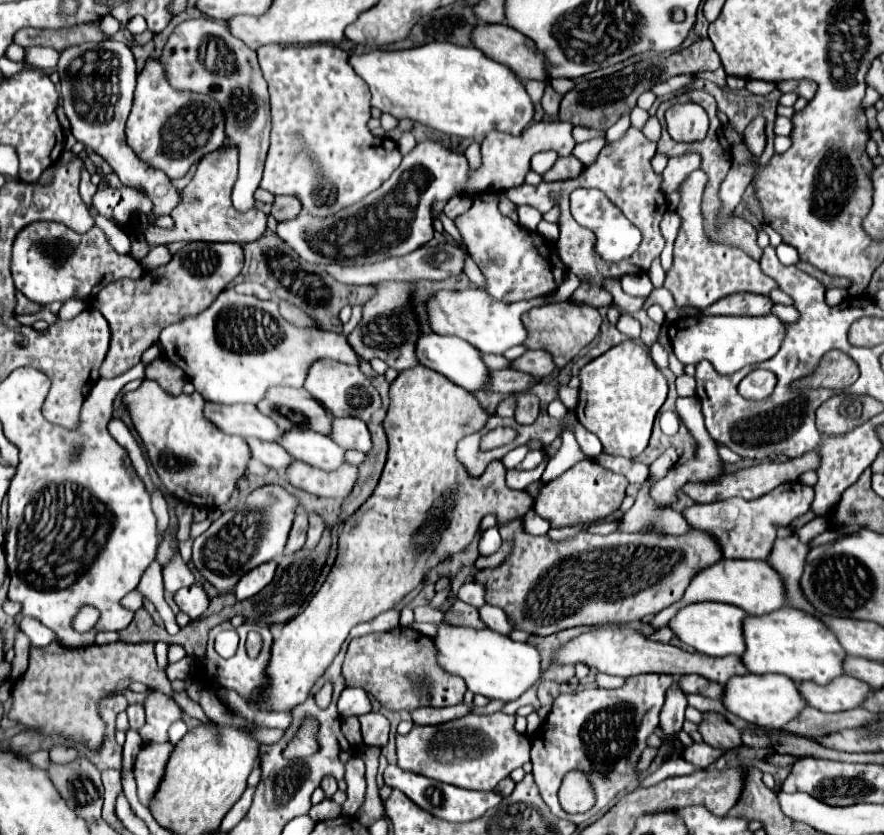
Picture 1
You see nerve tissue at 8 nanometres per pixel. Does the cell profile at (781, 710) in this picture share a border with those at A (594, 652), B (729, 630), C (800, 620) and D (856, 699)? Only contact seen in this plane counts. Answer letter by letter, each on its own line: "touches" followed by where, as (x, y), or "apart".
A: touches (733, 676)
B: apart
C: touches (775, 673)
D: touches (800, 695)

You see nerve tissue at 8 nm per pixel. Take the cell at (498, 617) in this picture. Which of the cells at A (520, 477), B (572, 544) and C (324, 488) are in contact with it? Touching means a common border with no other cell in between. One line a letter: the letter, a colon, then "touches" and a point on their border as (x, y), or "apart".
A: apart
B: touches (504, 613)
C: apart

